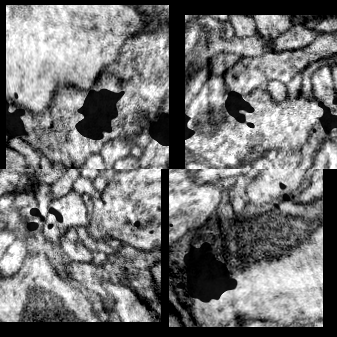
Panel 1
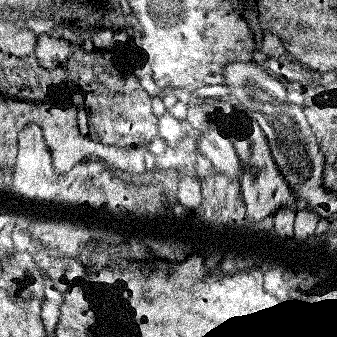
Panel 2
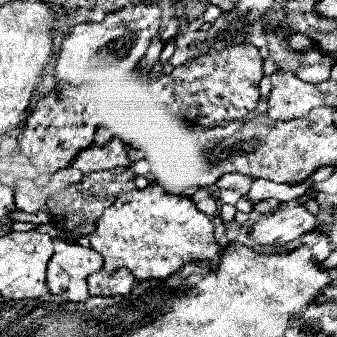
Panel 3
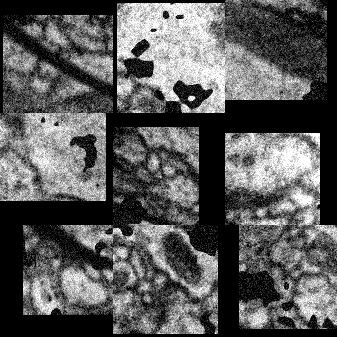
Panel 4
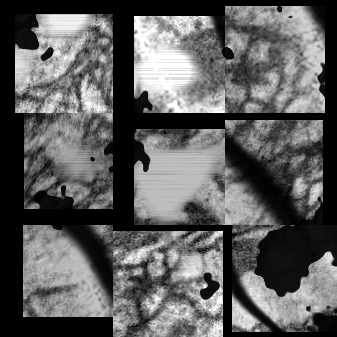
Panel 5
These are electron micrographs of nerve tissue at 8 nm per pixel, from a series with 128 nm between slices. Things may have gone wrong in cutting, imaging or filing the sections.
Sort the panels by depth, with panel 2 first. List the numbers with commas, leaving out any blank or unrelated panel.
2, 3, 4, 5, 1

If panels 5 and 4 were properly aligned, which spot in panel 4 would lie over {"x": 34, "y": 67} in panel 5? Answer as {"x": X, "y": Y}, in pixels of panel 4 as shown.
{"x": 318, "y": 289}

